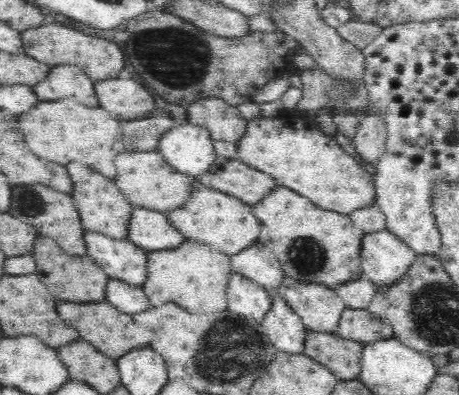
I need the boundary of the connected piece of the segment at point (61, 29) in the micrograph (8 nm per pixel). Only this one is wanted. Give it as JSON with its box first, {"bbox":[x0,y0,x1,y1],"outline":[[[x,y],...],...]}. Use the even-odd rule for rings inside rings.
{"bbox":[20,23,125,82],"outline":[[[43,23],[39,27],[26,29],[20,32],[23,44],[23,53],[41,61],[49,66],[59,64],[73,64],[79,66],[86,74],[87,78],[93,82],[105,77],[115,77],[123,67],[125,67],[125,57],[123,51],[119,53],[119,47],[109,43],[109,41],[99,41],[91,39],[89,35],[80,32],[69,26],[59,25],[59,23]]]}

